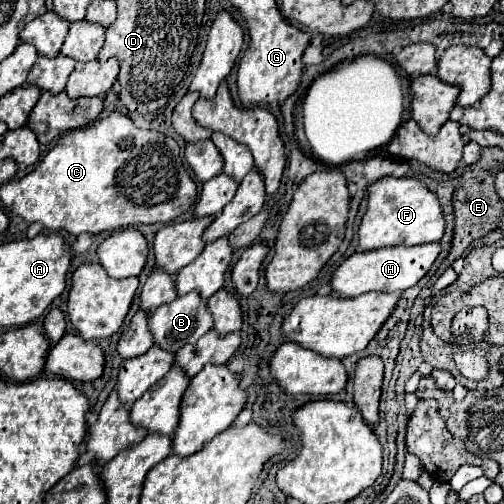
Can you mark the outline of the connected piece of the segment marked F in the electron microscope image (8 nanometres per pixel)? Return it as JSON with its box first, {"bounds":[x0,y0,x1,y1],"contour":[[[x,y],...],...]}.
{"bounds":[359,177,445,251],"contour":[[[383,177],[369,187],[367,213],[359,227],[359,247],[365,251],[389,245],[421,245],[439,241],[445,219],[439,197],[415,177]]]}

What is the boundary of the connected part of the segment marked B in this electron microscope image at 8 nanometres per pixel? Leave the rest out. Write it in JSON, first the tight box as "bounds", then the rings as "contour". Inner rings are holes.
{"bounds":[149,293,213,351],"contour":[[[187,293],[161,305],[149,319],[155,343],[167,351],[179,351],[183,345],[197,341],[213,327],[207,301],[199,293]]]}

